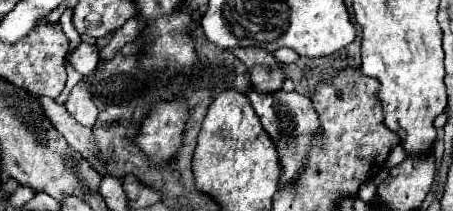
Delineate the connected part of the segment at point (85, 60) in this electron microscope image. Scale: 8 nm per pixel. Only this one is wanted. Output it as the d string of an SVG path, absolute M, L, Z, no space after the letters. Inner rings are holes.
M79 43L79 47L75 47L69 55L67 55L69 65L79 71L81 75L89 75L91 71L95 71L97 63L99 63L99 51L93 45L87 43Z

